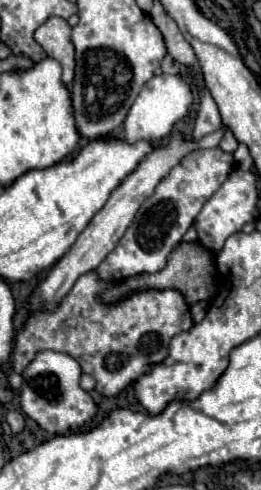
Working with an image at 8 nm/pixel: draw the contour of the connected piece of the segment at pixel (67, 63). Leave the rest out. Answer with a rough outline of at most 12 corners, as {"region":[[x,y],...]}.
{"region":[[48,18],[36,32],[44,52],[62,64],[66,86],[74,80],[74,44],[64,18]]}

